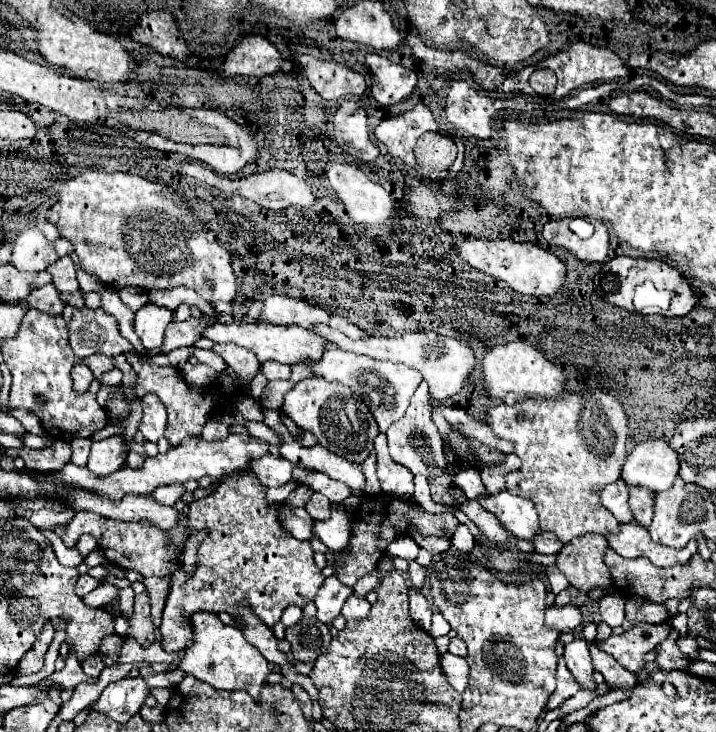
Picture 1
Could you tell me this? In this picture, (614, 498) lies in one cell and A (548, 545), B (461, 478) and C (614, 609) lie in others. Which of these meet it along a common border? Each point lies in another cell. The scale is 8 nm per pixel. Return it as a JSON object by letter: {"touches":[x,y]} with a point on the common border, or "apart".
{"A":"apart","B":"apart","C":"apart"}

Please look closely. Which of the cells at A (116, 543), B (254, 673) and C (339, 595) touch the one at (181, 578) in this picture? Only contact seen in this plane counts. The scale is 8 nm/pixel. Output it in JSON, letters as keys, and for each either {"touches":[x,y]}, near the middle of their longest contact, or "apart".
{"A":{"touches":[171,565]},"B":{"touches":[193,624]},"C":{"touches":[319,589]}}

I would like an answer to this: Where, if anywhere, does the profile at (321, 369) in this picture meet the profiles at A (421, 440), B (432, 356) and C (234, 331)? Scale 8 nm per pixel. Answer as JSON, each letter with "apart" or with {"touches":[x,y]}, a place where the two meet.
{"A":{"touches":[405,410]},"B":{"touches":[379,358]},"C":{"touches":[315,359]}}

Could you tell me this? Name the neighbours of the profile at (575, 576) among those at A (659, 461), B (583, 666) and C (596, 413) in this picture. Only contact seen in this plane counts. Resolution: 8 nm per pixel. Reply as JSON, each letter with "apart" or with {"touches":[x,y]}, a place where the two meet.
{"A":"apart","B":"apart","C":{"touches":[585,534]}}

